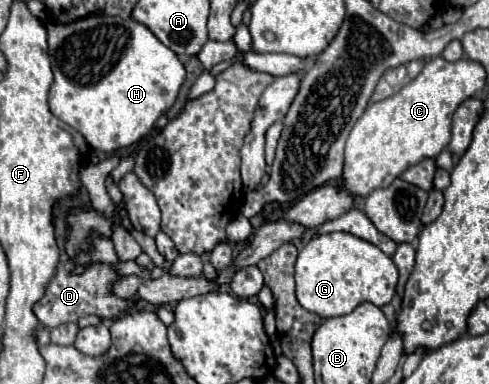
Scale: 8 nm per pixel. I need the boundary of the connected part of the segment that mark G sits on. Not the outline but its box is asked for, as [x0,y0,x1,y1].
[296,232,398,318]

